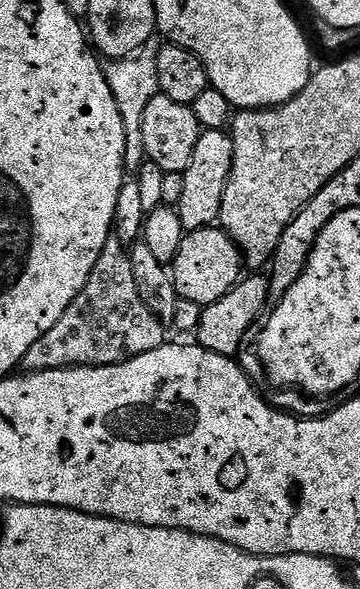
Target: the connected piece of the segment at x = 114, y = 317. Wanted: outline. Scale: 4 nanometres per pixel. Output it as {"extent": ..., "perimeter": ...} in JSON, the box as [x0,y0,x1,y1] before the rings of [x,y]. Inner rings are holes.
{"extent":[21,238,165,373],"perimeter":[[[112,238],[105,242],[101,258],[97,258],[89,274],[89,282],[85,282],[81,294],[73,298],[69,310],[65,310],[57,323],[25,350],[21,368],[28,373],[113,366],[149,354],[149,350],[157,350],[165,342],[163,332],[165,326],[152,314],[149,306],[141,302],[141,294],[137,294],[130,251]]]}

